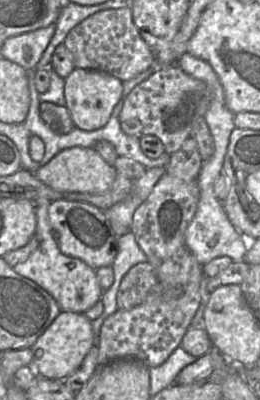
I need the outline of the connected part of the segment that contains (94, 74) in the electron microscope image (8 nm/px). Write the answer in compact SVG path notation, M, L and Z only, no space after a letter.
M75 68L65 79L64 97L76 128L94 131L107 124L123 93L122 81L106 72Z

